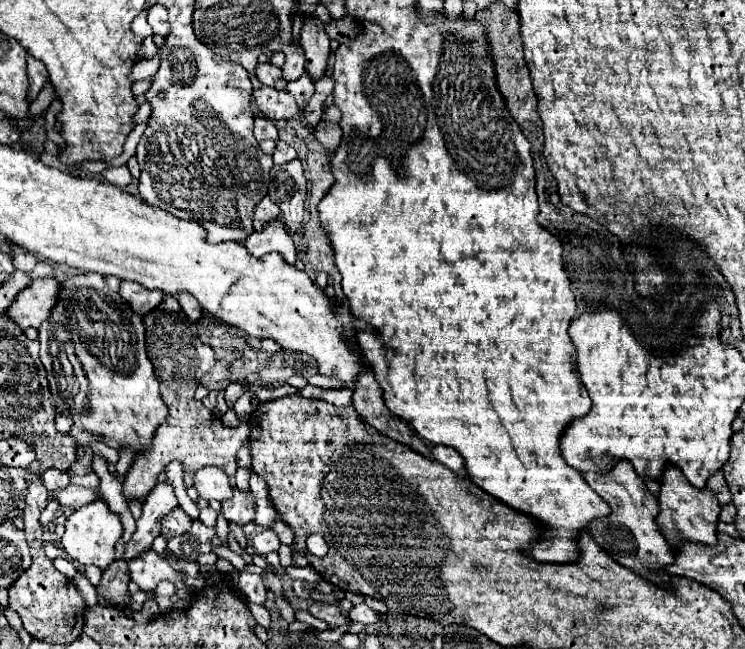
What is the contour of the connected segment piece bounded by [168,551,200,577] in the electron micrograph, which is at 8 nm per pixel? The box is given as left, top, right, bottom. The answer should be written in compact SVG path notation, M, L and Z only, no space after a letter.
M168 551L168 557L172 557L172 559L176 561L176 563L174 563L176 569L186 571L186 573L192 575L192 577L198 577L198 575L200 575L200 563L196 563L196 561L186 561L186 559L176 559L176 555L172 555L172 551Z

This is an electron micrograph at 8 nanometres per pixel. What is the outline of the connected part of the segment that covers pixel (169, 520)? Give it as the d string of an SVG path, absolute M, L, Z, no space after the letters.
M178 505L176 509L172 509L166 517L164 517L164 523L162 523L162 535L168 539L168 537L174 537L174 535L180 535L180 533L186 533L190 529L192 521L190 517L182 511L182 507Z

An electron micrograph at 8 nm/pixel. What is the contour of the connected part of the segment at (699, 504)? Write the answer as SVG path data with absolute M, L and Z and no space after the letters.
M666 465L664 473L660 477L658 507L660 507L660 513L656 517L656 523L672 547L678 547L680 541L716 545L716 521L718 521L718 513L720 513L720 503L718 503L716 495L708 487L704 487L704 495L702 495L696 487L692 487L684 479L682 471L674 465Z

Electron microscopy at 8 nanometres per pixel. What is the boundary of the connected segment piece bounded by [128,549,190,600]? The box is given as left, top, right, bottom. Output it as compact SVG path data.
M154 549L144 551L144 555L138 555L136 559L130 559L128 567L130 567L130 579L144 591L154 591L160 581L169 579L176 586L176 596L179 599L184 600L190 593L181 574L175 571L166 559L162 559Z

